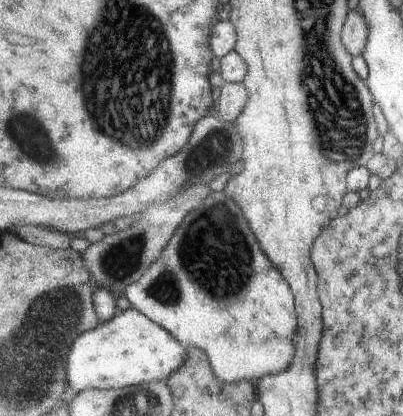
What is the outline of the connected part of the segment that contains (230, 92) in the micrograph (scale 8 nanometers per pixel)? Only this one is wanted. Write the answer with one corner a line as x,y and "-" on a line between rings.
225,83
214,103
213,110
223,121
236,121
245,111
247,101
249,101
249,91
244,83

